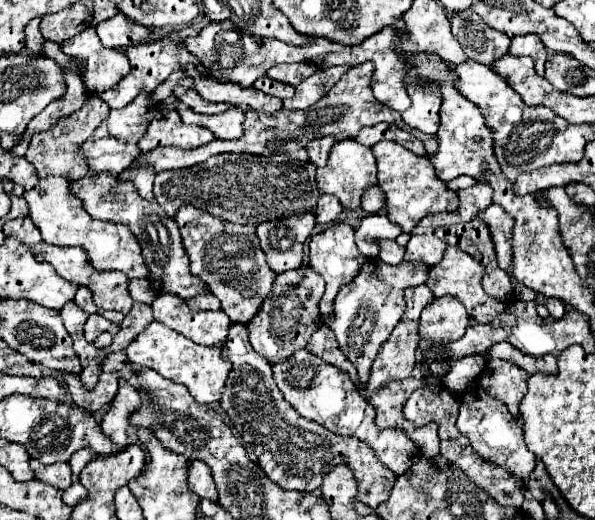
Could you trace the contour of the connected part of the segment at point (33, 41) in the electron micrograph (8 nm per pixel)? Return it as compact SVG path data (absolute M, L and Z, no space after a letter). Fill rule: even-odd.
M35 18L29 22L29 26L25 28L25 34L27 34L27 40L25 40L25 48L29 54L43 54L43 36L39 32L39 20L41 18Z

